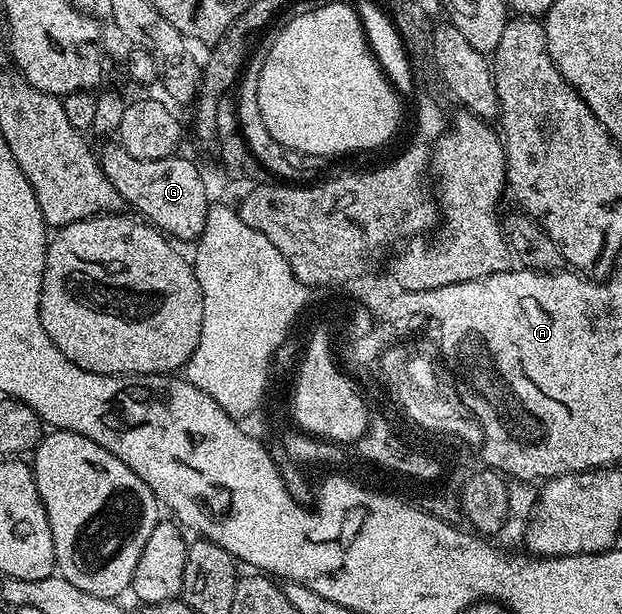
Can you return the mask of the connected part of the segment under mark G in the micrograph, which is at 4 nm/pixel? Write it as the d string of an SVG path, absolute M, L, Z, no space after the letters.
M111 144L106 151L101 151L100 161L104 175L108 176L116 192L120 192L123 203L131 206L131 211L137 212L171 239L193 243L204 232L204 220L212 199L206 195L206 182L201 172L182 157L136 160L136 156L131 156L124 147Z

